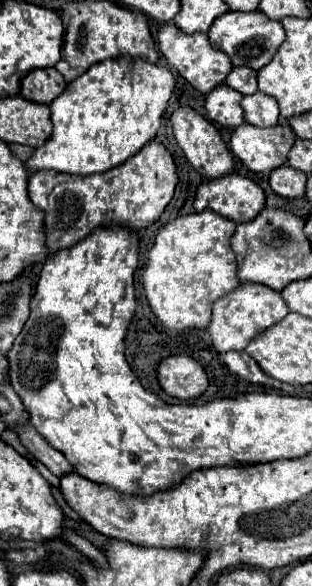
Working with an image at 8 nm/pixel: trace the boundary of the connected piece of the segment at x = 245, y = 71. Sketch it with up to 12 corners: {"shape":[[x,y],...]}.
{"shape":[[232,67],[226,85],[250,95],[258,91],[256,71]]}

